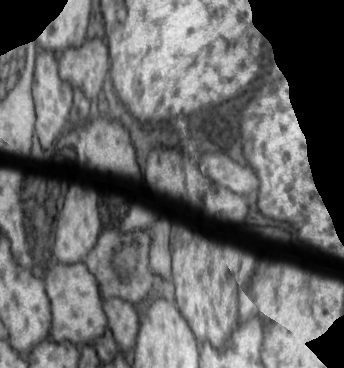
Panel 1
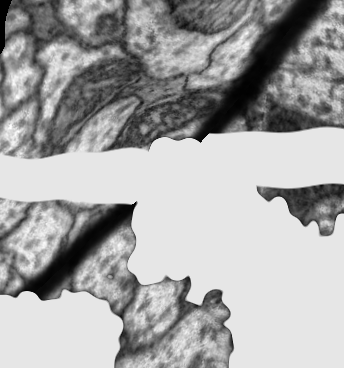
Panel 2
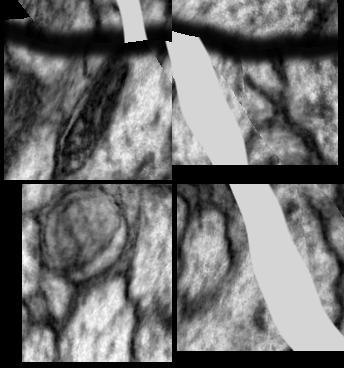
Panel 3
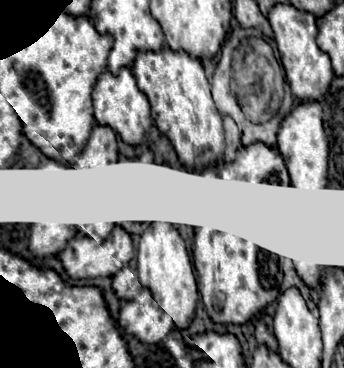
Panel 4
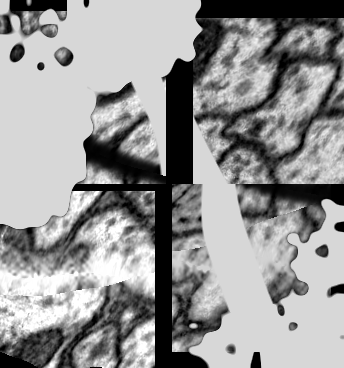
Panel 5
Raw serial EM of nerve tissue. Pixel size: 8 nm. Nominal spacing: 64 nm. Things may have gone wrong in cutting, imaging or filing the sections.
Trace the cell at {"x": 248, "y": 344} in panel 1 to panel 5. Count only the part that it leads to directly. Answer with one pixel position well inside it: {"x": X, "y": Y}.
{"x": 277, "y": 126}

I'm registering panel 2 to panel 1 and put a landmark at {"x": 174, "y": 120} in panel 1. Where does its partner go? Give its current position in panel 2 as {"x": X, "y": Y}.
{"x": 260, "y": 105}

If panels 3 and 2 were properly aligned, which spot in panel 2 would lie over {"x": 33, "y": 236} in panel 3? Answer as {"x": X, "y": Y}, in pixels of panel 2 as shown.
{"x": 61, "y": 226}

